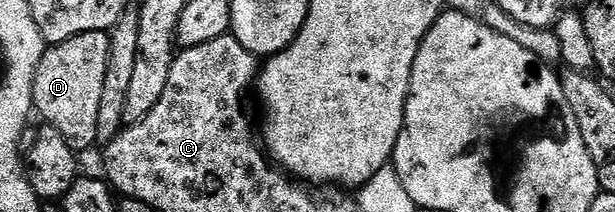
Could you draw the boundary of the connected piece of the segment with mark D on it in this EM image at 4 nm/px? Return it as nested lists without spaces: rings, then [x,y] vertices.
[[[107,31],[84,32],[72,40],[47,45],[36,68],[33,109],[42,113],[41,121],[56,128],[76,152],[83,152],[98,142],[96,112],[104,92],[104,72],[108,72],[110,35]]]

